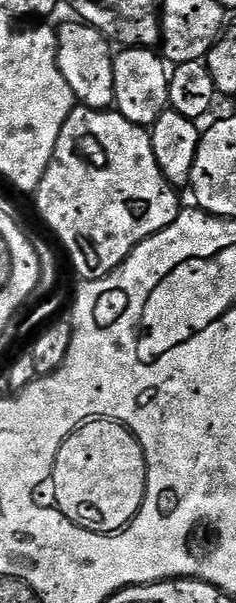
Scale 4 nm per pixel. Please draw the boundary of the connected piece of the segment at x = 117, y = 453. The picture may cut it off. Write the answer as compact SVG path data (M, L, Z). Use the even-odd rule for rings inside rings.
M86 414L58 442L54 462L50 462L50 474L42 482L32 484L30 502L38 510L58 514L62 522L74 526L74 530L82 530L82 534L118 538L118 530L125 530L140 512L147 484L148 460L137 431L129 428L124 420Z

